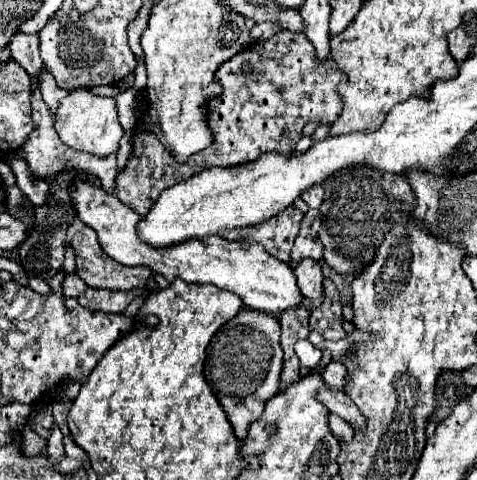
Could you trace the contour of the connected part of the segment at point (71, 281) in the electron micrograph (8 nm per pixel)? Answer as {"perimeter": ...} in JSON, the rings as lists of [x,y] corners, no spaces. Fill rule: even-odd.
{"perimeter":[[[66,274],[64,282],[62,282],[62,292],[66,298],[78,298],[80,294],[86,292],[86,284],[78,274]]]}

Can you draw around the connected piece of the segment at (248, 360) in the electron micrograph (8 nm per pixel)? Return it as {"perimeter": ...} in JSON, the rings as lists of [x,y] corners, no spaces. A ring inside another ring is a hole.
{"perimeter":[[[240,310],[234,320],[226,322],[210,340],[204,362],[204,378],[226,412],[234,436],[242,442],[248,436],[248,426],[260,418],[266,400],[278,392],[282,372],[280,324],[266,312]]]}

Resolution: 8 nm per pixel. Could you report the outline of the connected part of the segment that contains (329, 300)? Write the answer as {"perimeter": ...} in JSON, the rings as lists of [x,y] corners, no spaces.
{"perimeter":[[[330,278],[324,280],[324,300],[310,314],[310,328],[322,334],[326,340],[340,340],[346,336],[342,330],[342,304],[338,298],[338,288]]]}

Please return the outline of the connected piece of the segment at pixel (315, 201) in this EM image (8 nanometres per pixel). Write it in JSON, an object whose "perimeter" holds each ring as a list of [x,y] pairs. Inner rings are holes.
{"perimeter":[[[314,184],[314,186],[308,188],[306,192],[302,192],[302,198],[306,200],[306,204],[308,204],[310,208],[318,208],[318,206],[322,204],[322,200],[324,200],[324,188],[322,188],[320,184]]]}

